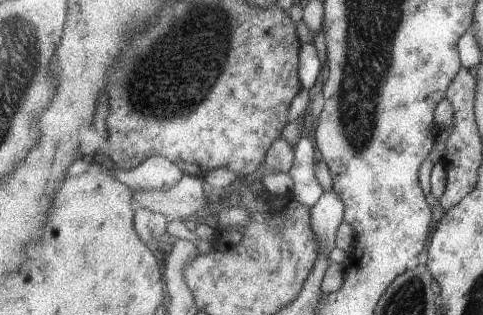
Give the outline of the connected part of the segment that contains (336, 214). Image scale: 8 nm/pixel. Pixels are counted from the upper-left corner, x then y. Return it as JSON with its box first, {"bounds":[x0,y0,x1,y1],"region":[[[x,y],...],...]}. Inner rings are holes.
{"bounds":[311,189,345,254],"region":[[[334,189],[325,191],[311,208],[312,226],[318,239],[319,251],[324,248],[324,253],[328,254],[337,247],[337,231],[339,225],[345,222],[345,212],[345,202]]]}

